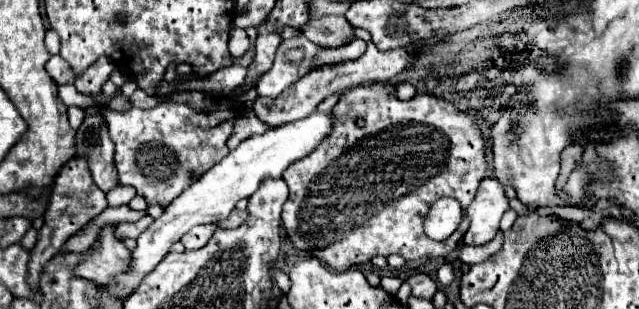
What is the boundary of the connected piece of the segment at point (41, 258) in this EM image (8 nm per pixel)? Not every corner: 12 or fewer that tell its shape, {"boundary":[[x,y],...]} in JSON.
{"boundary":[[84,158],[54,180],[32,258],[32,286],[64,242],[106,208]]}

